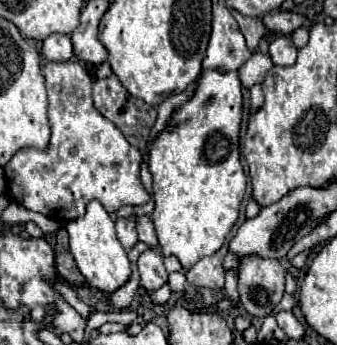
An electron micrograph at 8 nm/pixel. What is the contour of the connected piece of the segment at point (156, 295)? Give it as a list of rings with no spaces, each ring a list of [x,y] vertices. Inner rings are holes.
[[[168,283],[164,284],[160,289],[156,291],[148,291],[147,294],[154,303],[163,305],[169,300],[171,295],[171,292],[167,289],[170,289]]]

